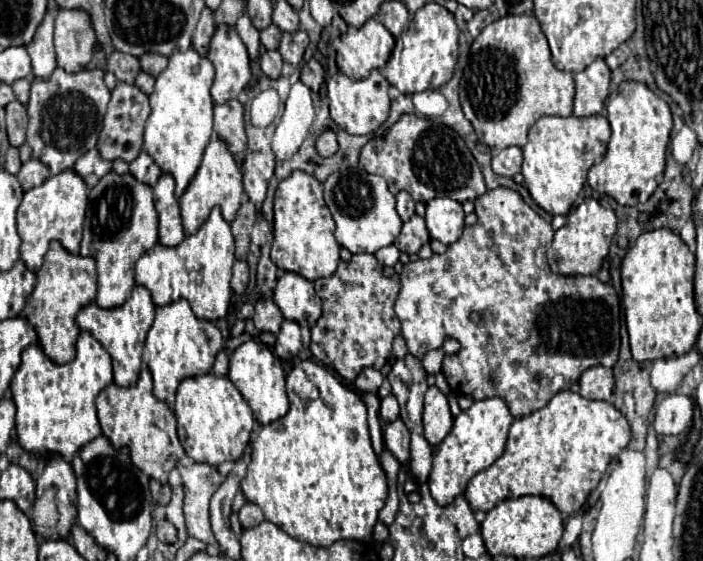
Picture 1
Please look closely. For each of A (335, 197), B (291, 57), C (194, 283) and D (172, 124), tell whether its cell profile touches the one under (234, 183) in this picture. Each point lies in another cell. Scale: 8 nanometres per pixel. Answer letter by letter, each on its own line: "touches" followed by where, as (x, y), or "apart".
A: apart
B: apart
C: touches (208, 217)
D: touches (198, 167)

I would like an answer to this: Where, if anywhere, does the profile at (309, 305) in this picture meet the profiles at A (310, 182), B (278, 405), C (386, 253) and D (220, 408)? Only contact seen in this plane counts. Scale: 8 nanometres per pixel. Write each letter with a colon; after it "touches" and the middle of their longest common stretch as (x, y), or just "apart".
A: touches (298, 274)
B: apart
C: apart
D: apart

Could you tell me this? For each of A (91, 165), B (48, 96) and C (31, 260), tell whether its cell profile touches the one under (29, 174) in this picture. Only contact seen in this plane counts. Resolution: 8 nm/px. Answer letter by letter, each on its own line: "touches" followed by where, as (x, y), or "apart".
A: apart
B: touches (43, 163)
C: touches (38, 185)

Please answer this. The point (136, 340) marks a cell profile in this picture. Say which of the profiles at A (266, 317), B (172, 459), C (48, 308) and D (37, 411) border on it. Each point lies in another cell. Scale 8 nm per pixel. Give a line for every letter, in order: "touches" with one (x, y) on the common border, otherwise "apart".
A: apart
B: touches (129, 386)
C: touches (76, 315)
D: touches (104, 350)

